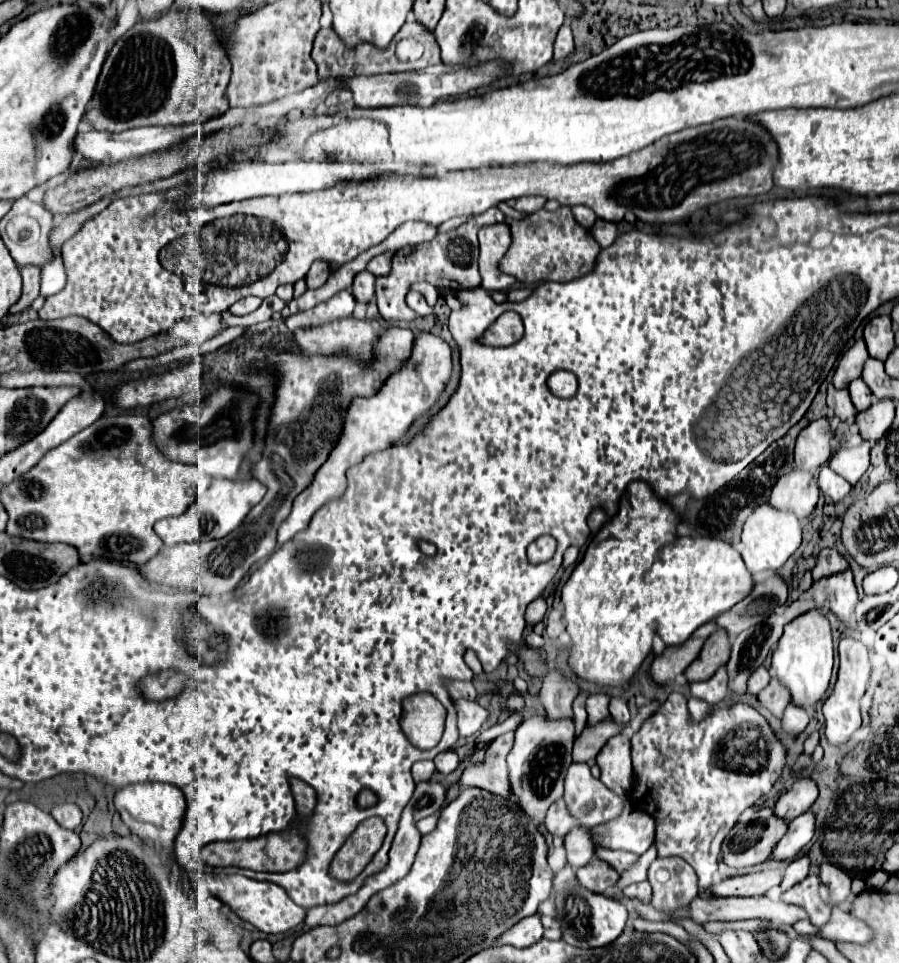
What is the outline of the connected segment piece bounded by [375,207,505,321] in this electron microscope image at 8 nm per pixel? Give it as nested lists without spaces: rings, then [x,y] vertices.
[[[493,207],[477,217],[471,217],[467,223],[461,227],[449,231],[449,233],[437,233],[437,237],[429,243],[419,243],[419,245],[407,245],[399,249],[393,255],[393,267],[389,275],[377,277],[375,281],[375,297],[377,297],[377,307],[383,319],[389,321],[412,321],[417,318],[416,313],[406,304],[407,291],[413,283],[417,281],[427,281],[433,283],[435,287],[449,287],[455,291],[461,289],[475,289],[481,285],[481,277],[477,271],[477,255],[479,255],[479,243],[477,243],[477,231],[489,223],[503,223],[505,217],[503,213]]]

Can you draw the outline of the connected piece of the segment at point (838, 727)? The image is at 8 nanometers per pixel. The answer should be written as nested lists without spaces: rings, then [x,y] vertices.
[[[843,637],[839,641],[839,675],[833,691],[823,703],[823,715],[825,715],[825,735],[829,743],[841,745],[847,743],[849,737],[861,727],[861,713],[859,713],[859,699],[867,689],[869,673],[871,673],[871,661],[869,661],[869,649],[853,639],[853,637]]]

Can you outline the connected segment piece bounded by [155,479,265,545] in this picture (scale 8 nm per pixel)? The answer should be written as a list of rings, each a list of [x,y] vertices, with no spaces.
[[[215,479],[211,487],[201,493],[195,503],[179,517],[161,519],[155,523],[155,533],[163,539],[165,545],[185,543],[185,541],[199,541],[207,533],[207,541],[221,539],[229,535],[233,529],[237,529],[245,515],[255,507],[265,495],[265,487],[257,479]]]

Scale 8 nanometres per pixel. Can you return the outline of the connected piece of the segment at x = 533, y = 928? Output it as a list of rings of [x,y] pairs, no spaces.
[[[539,913],[537,915],[531,915],[531,917],[525,917],[521,919],[517,925],[513,925],[509,931],[505,931],[503,937],[497,937],[497,945],[513,945],[513,947],[529,947],[533,945],[535,941],[539,941],[543,937],[543,925],[541,925],[541,919],[539,919]]]

